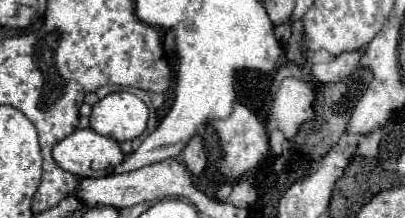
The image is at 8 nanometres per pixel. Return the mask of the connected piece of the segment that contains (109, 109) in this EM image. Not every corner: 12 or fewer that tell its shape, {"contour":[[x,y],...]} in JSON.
{"contour":[[115,92],[93,106],[91,128],[117,142],[143,134],[145,102]]}

